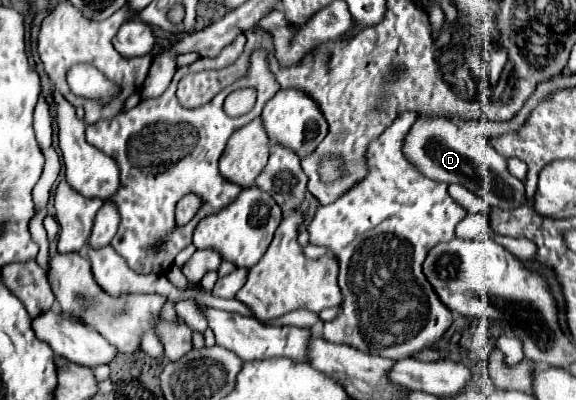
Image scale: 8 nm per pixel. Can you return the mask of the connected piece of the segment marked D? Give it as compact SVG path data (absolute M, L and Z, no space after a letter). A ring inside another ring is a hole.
M420 117L406 139L404 153L408 159L430 179L444 181L444 183L460 183L478 197L482 197L488 205L500 207L500 209L516 209L524 205L524 183L510 175L506 167L506 157L500 155L490 143L486 145L482 141L476 143L474 139L466 137L452 121L448 119L430 119ZM476 155L476 157L474 157Z

